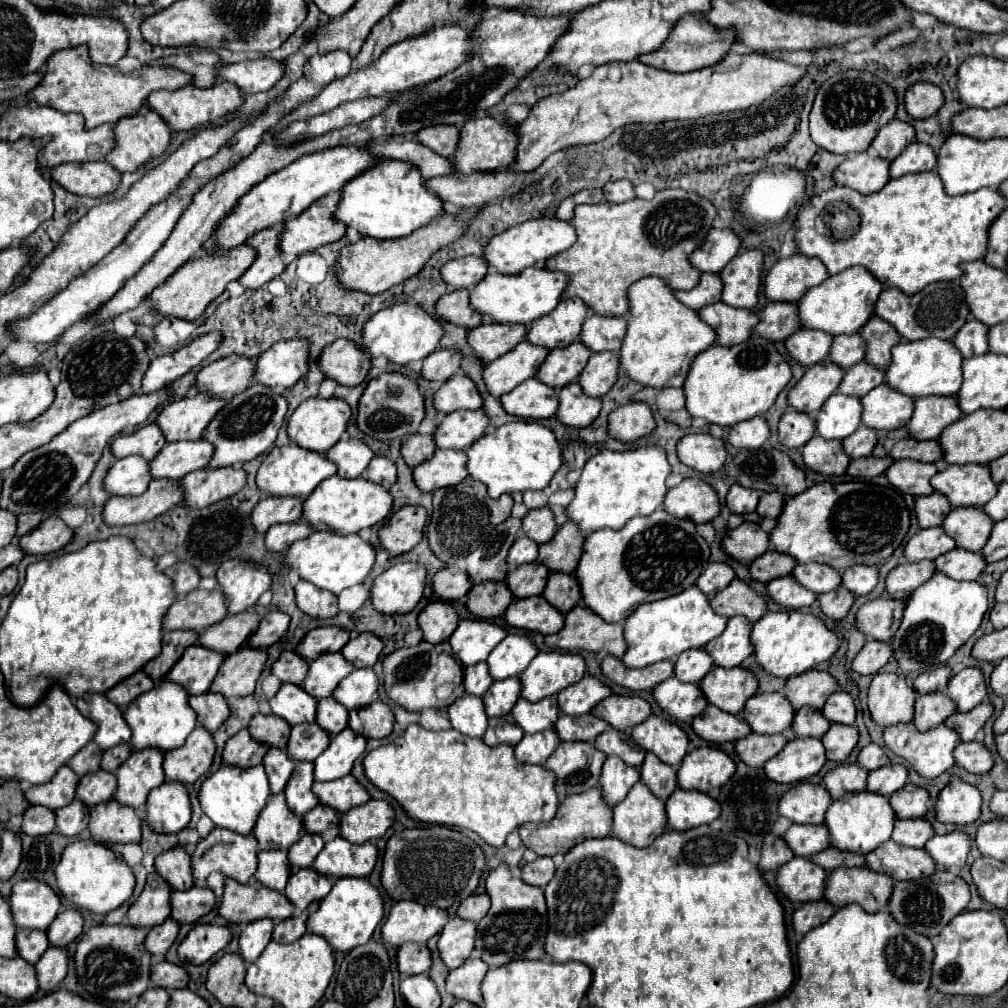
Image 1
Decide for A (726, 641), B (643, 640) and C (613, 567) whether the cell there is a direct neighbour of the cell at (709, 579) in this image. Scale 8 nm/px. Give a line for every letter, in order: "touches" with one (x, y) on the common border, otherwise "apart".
A: apart
B: touches (701, 591)
C: touches (700, 573)

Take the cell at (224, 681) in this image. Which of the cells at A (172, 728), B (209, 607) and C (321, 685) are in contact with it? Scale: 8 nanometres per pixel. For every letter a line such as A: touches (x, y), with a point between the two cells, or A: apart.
A: apart
B: apart
C: apart

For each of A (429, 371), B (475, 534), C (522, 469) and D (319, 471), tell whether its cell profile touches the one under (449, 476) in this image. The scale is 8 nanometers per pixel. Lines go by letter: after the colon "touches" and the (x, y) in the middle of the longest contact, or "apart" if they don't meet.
A: apart
B: touches (451, 485)
C: touches (465, 463)
D: apart

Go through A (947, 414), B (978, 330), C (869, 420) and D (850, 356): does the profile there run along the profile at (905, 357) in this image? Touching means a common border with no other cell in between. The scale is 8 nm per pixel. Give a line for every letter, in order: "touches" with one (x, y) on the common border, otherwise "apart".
A: touches (936, 395)
B: touches (957, 349)
C: touches (899, 391)
D: apart

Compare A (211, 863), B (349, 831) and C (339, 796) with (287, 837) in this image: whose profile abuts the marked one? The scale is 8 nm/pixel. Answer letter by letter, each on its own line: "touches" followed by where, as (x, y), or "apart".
A: touches (256, 841)
B: apart
C: apart

